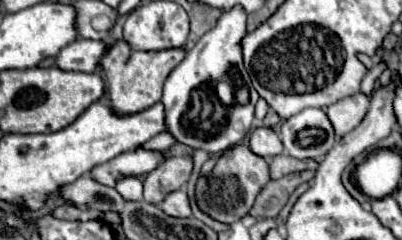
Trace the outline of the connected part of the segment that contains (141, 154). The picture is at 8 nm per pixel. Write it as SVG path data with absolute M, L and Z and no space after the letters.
M137 147L133 151L121 153L119 157L113 157L103 165L97 165L95 169L91 169L91 177L103 185L113 187L117 179L127 175L133 175L133 177L147 175L163 161L165 161L165 155L161 151L147 151L143 147Z

